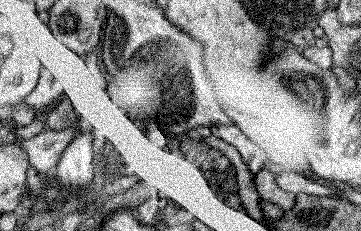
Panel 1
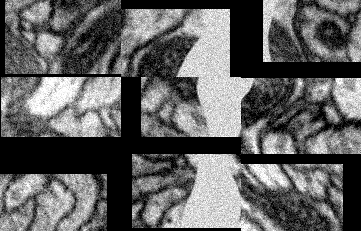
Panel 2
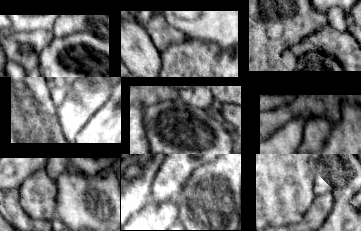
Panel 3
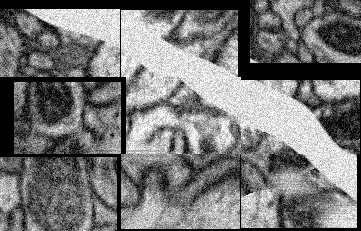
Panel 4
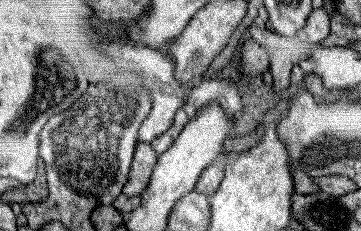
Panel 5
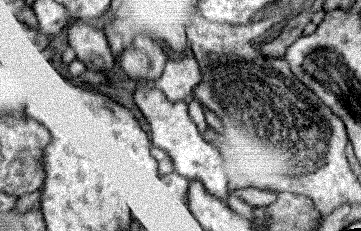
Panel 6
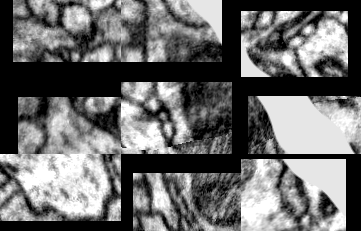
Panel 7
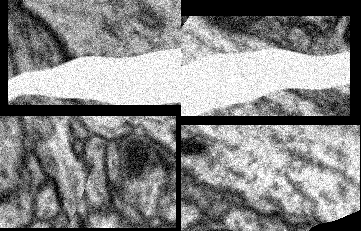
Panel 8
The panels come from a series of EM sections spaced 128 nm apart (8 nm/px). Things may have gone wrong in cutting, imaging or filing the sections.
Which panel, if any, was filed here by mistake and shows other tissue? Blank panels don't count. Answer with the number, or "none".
8

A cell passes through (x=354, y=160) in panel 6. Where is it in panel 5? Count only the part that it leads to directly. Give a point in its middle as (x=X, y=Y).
(x=37, y=192)

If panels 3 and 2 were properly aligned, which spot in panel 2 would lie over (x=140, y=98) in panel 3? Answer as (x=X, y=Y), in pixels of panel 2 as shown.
(x=252, y=190)

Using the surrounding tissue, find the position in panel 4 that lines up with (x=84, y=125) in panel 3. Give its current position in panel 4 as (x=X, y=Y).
(x=70, y=97)

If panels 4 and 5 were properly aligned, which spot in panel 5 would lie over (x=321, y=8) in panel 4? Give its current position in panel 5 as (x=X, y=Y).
(x=319, y=30)

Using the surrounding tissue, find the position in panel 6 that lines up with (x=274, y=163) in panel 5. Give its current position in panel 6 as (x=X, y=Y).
(x=79, y=169)

